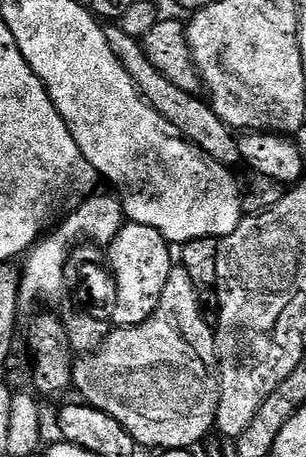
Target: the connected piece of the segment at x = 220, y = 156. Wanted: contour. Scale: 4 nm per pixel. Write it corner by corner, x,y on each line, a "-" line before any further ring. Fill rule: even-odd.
106,25
105,35
107,44
111,44
111,52
115,52
119,64
123,64
127,76
131,76
131,80
136,84
142,98
150,106
154,106
168,122
175,124
175,128
179,128
183,137
196,144
200,150
204,150
210,158
214,158
215,161
221,162
227,167
236,167
235,164
238,165
241,162
239,142
234,131
223,120
219,120
212,105
204,97
189,94
183,89
177,88
171,80
167,80
167,76
159,72
155,65
148,60
142,43
138,39
127,36
127,32
123,32
120,25

